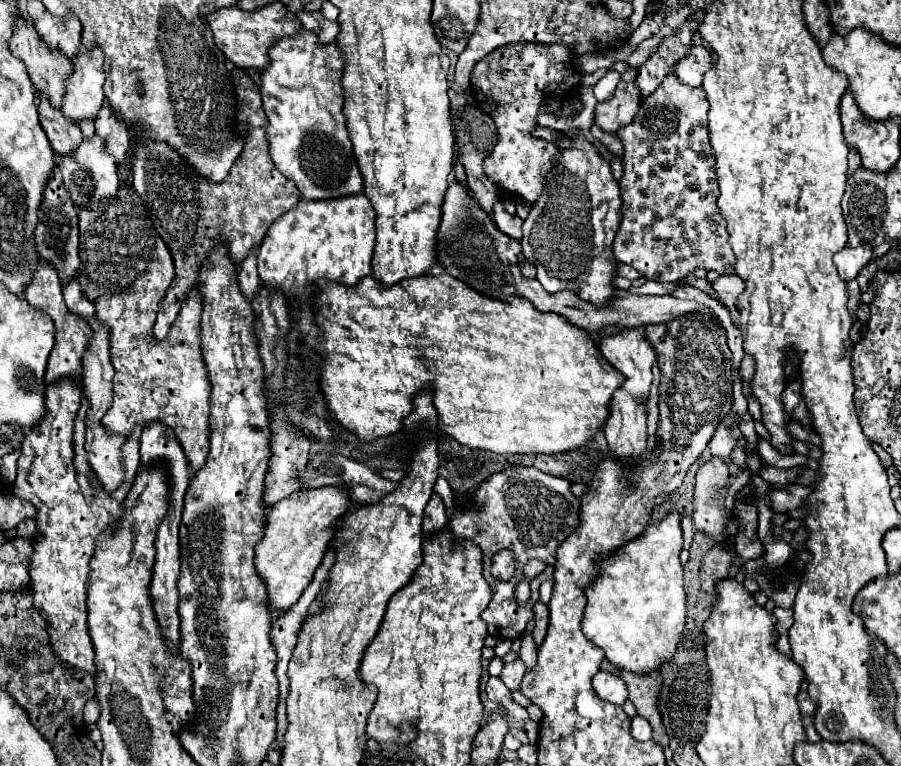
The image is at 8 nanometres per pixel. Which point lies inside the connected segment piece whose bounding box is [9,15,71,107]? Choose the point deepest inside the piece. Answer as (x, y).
(47, 68)

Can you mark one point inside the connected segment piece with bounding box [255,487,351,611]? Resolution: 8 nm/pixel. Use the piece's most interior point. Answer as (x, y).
(299, 530)

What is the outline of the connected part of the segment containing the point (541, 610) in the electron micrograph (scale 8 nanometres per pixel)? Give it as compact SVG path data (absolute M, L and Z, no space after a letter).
M535 603L533 605L533 613L535 613L535 629L533 629L533 639L535 643L543 643L543 637L547 633L549 627L549 609L543 603Z

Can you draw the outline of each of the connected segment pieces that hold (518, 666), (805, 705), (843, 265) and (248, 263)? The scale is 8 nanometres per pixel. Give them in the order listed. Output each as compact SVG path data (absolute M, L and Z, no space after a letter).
M515 659L513 663L507 663L505 667L503 667L503 671L501 671L501 681L507 685L507 689L517 689L519 685L521 685L521 675L523 675L523 671L525 671L525 665L523 665L523 661L521 659Z
M799 691L797 701L799 701L799 709L801 709L803 715L813 715L813 711L815 711L815 703L813 703L811 697L807 695L807 691Z
M871 245L859 247L843 247L833 255L833 263L837 265L839 277L843 281L851 281L859 275L861 267L871 259Z
M249 251L249 255L241 263L243 265L239 265L239 285L241 285L243 295L251 299L251 295L259 287L257 281L261 281L257 273L257 251Z

